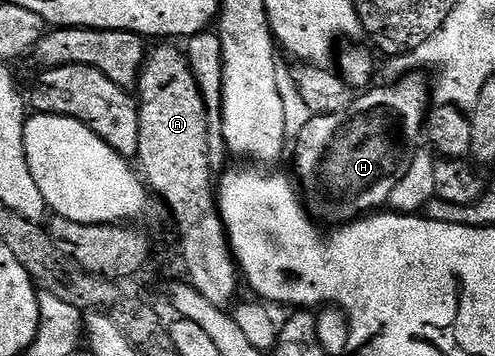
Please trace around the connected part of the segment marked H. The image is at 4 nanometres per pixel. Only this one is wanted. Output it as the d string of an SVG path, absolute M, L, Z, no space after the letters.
M404 76L389 84L389 89L369 88L343 114L307 118L296 141L294 177L309 214L317 222L329 221L329 226L339 227L389 204L391 192L407 175L426 129L430 89L422 77Z

